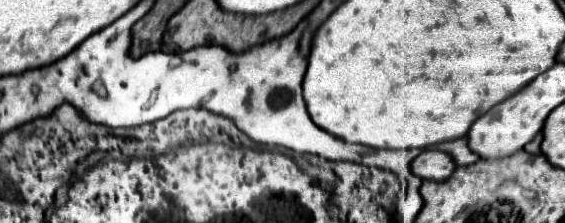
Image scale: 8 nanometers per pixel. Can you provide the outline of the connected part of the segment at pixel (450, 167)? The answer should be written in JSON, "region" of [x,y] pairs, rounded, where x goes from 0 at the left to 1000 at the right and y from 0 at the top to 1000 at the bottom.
{"region":[[[758,668],[747,677],[733,722],[729,722],[729,776],[736,776],[747,803],[765,803],[765,812],[782,812],[793,803],[807,767],[807,722],[775,668]]]}

